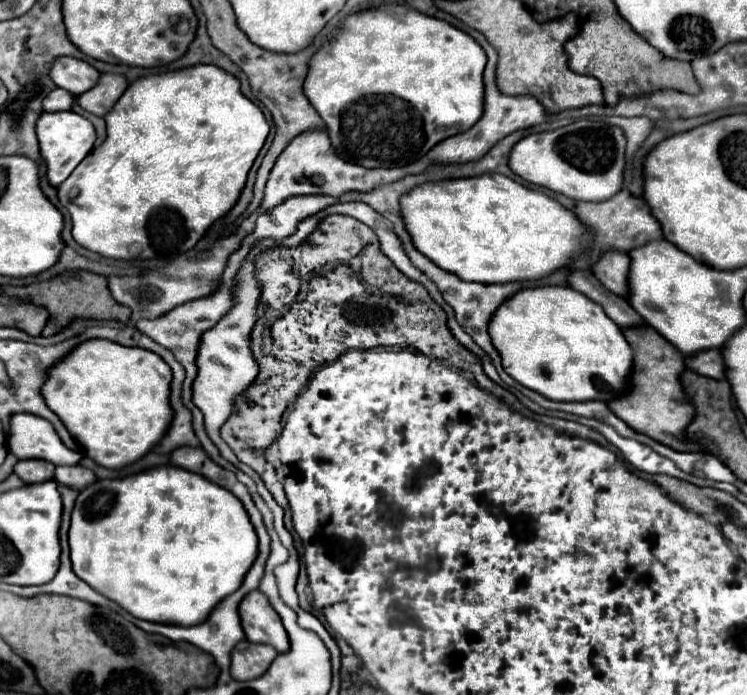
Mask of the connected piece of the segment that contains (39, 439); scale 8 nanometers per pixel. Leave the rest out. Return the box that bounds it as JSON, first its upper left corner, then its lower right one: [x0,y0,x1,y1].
[8,414,82,466]

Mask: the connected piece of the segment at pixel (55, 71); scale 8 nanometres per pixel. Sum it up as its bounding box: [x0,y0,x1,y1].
[50,56,100,96]

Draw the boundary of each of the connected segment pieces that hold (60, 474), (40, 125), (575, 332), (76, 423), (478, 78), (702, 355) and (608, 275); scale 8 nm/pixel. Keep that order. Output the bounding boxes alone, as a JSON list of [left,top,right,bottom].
[[56,466,96,492],[36,112,96,188],[490,286,634,402],[42,340,170,470],[304,4,486,168],[686,350,726,378],[594,252,630,298]]

